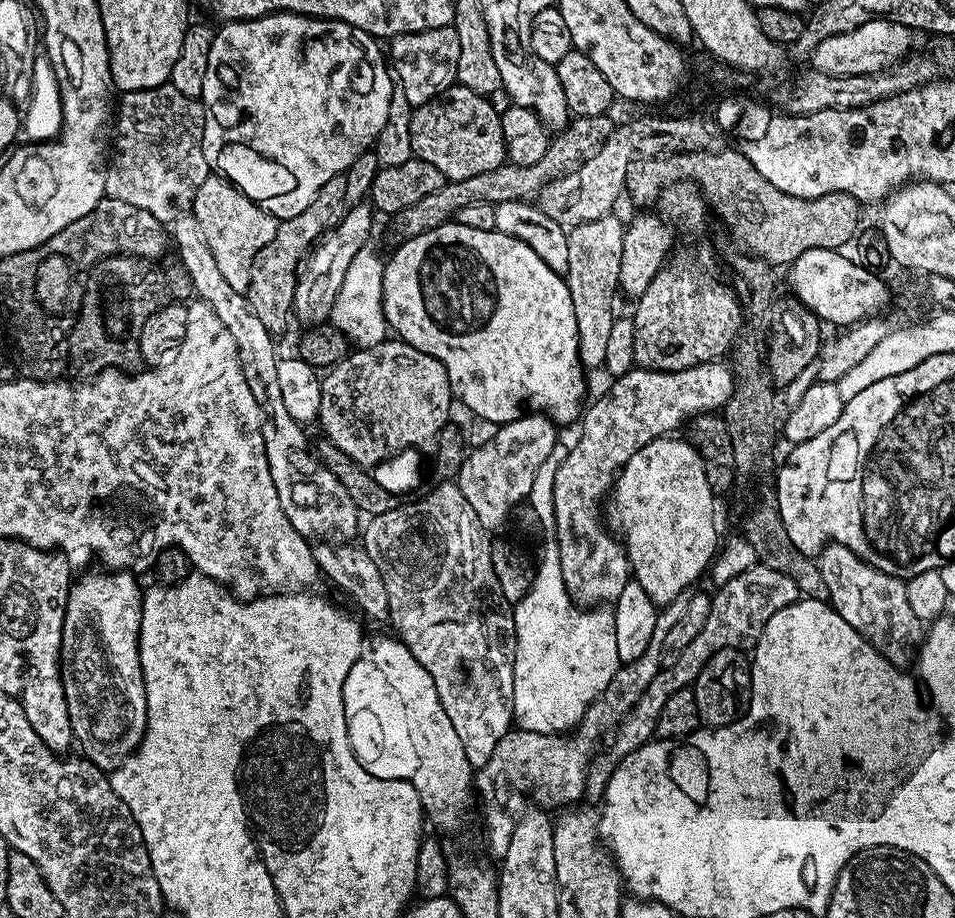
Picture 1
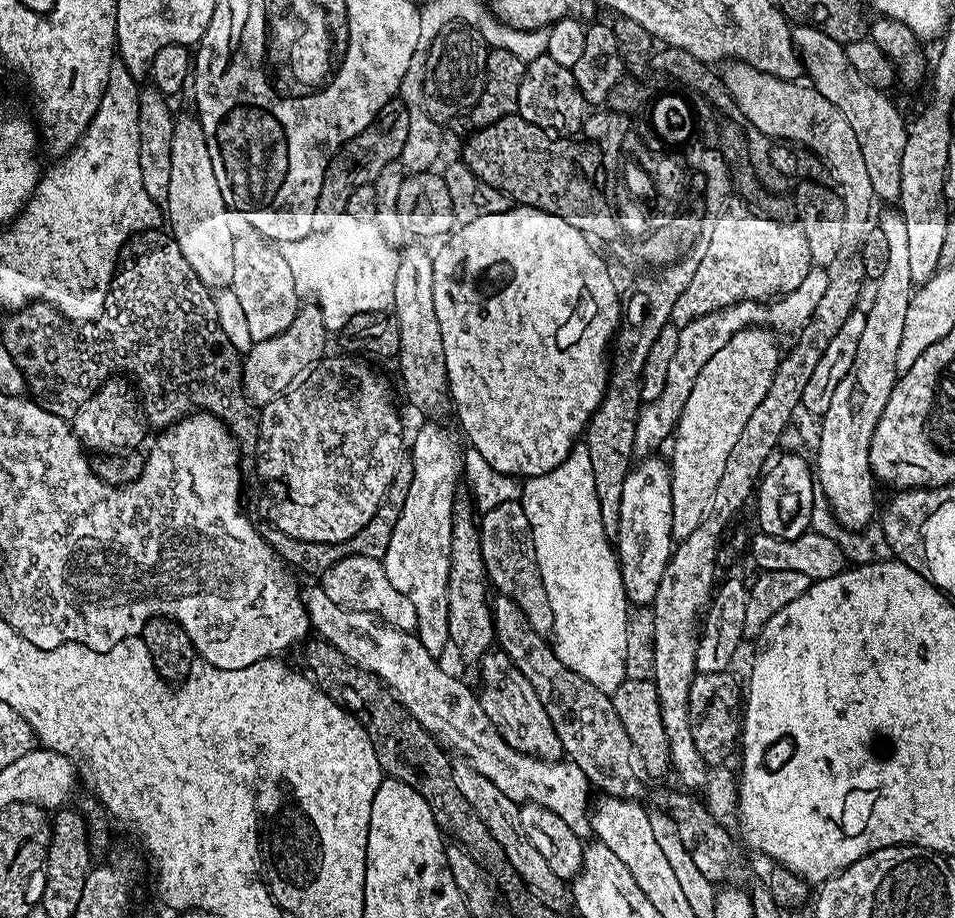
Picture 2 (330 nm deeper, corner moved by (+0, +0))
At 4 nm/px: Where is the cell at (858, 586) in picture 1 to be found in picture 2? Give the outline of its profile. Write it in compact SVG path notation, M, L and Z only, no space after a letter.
M899 207L881 208L884 209L881 212L879 209L878 224L880 220L880 232L888 247L888 257L880 272L872 305L866 308L866 326L862 329L862 339L858 341L858 354L854 354L854 366L850 366L846 378L838 382L830 401L830 410L826 410L819 421L820 445L816 448L816 464L814 460L814 480L819 491L828 500L837 522L851 530L867 529L878 512L878 484L870 466L870 442L878 426L878 418L882 418L882 410L886 410L886 402L890 402L890 394L898 379L898 346L902 346L906 310L914 291L910 278L906 222Z

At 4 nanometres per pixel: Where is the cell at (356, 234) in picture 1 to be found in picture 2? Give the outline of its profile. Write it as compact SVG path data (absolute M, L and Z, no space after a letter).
M304 306L297 312L294 322L290 322L290 326L282 330L282 334L269 340L253 343L251 350L242 360L244 365L242 383L247 399L253 405L263 406L269 404L275 396L283 396L305 373L320 363L325 355L324 347L328 344L328 335L330 335L330 329L327 320L324 320L322 316L320 307Z

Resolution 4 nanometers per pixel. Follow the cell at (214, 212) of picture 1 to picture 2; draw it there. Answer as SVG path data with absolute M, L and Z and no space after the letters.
M259 234L247 235L237 235L234 242L234 274L230 286L246 313L250 338L259 342L282 334L294 322L302 307L302 296L294 286L294 274L290 274L290 262L286 262L283 251Z

